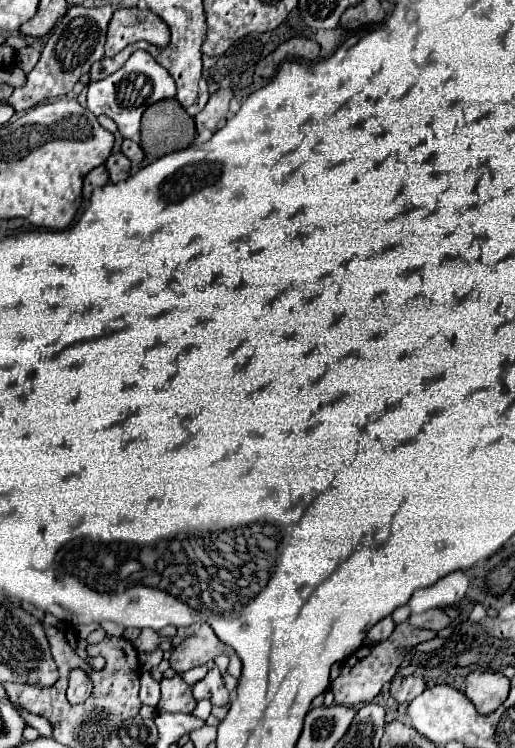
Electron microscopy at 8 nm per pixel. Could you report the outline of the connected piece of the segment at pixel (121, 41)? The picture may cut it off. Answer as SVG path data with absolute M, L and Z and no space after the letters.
M116 10L108 28L106 56L114 56L138 40L146 40L158 48L164 48L170 42L170 30L152 10Z

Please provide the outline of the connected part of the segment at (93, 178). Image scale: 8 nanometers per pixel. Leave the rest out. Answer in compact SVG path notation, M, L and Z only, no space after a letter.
M104 166L94 168L94 170L88 174L88 182L90 182L94 188L106 186L106 184L108 184L108 172L106 172L106 168L104 168Z

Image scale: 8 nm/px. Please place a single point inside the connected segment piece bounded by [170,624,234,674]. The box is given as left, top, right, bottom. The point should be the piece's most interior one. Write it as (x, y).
(197, 649)

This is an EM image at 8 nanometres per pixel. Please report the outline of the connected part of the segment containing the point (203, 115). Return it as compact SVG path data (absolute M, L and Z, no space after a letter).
M222 86L218 92L214 92L210 96L208 104L204 106L204 110L200 110L196 114L196 128L198 128L198 132L204 130L204 128L216 132L226 122L226 118L228 118L228 104L230 104L232 96L234 96L232 88L226 88L226 86Z

